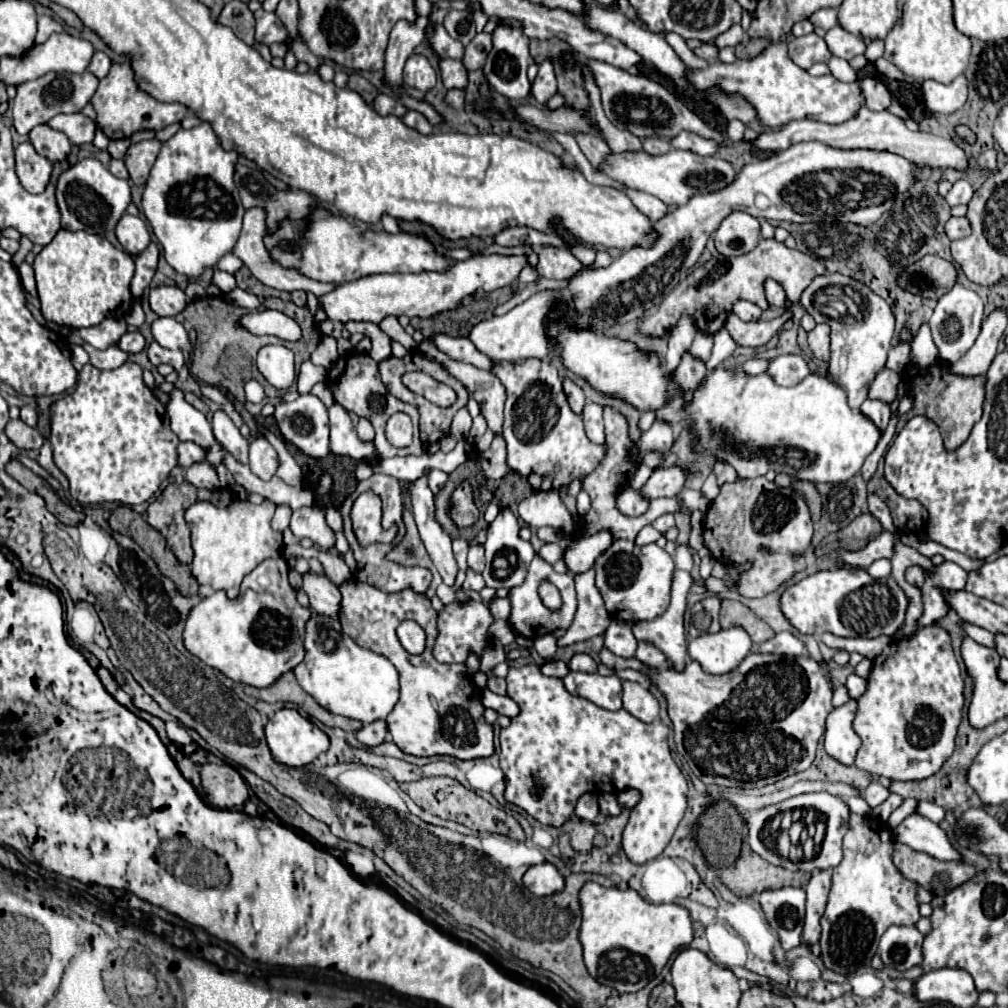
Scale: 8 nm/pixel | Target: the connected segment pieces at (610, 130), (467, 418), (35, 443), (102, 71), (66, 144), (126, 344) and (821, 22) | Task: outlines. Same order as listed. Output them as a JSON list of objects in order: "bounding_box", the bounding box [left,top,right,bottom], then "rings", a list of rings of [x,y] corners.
[{"bounding_box":[585,69,641,153],"rings":[[[585,69],[585,87],[589,89],[589,99],[591,99],[591,107],[595,113],[595,121],[601,127],[601,137],[603,141],[609,145],[609,149],[613,149],[613,153],[621,153],[621,149],[641,149],[641,139],[633,137],[633,133],[617,129],[603,113],[601,109],[601,101],[599,101],[599,93],[597,93],[597,85],[593,81],[593,77],[589,77],[589,69]]]},{"bounding_box":[451,409,471,439],"rings":[[[459,409],[457,415],[453,417],[451,435],[455,435],[457,439],[467,439],[469,437],[469,429],[471,429],[471,415],[467,413],[467,409]]]},{"bounding_box":[5,419,43,449],"rings":[[[21,419],[9,421],[5,427],[5,435],[9,437],[11,443],[15,443],[19,449],[39,449],[43,445],[43,437],[39,435],[37,429],[25,425]]]},{"bounding_box":[89,51,111,79],"rings":[[[97,51],[97,53],[93,55],[93,59],[91,59],[89,71],[91,71],[91,73],[97,77],[97,79],[103,79],[103,77],[109,73],[109,67],[111,67],[111,61],[109,61],[109,57],[107,57],[105,53]]]},{"bounding_box":[29,125,71,161],"rings":[[[37,125],[33,133],[29,133],[29,139],[37,153],[47,157],[49,161],[65,161],[69,151],[71,151],[71,141],[65,137],[65,133],[49,129],[47,125]]]},{"bounding_box":[119,331,145,353],"rings":[[[127,331],[119,341],[119,349],[127,353],[139,353],[143,347],[145,347],[145,337],[139,331]]]},{"bounding_box":[809,9,837,31],"rings":[[[819,9],[809,17],[809,21],[827,31],[837,25],[837,9]]]}]

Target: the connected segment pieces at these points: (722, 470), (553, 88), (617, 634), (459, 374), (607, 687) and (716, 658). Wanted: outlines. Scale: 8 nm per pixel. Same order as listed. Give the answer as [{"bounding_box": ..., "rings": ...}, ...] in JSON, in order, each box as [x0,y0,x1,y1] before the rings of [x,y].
[{"bounding_box":[713,461,739,485],"rings":[[[719,461],[713,465],[713,471],[717,473],[717,479],[721,481],[721,485],[723,485],[725,481],[735,481],[735,479],[739,479],[739,475],[737,475],[735,469],[729,469],[729,465],[721,465]]]},{"bounding_box":[531,59,557,103],"rings":[[[545,59],[539,65],[539,73],[533,83],[531,93],[539,103],[547,103],[547,99],[557,93],[557,79],[555,79],[555,71],[553,71],[553,63],[549,59]]]},{"bounding_box":[605,621,637,659],"rings":[[[611,621],[605,631],[605,647],[623,659],[631,659],[637,649],[637,639],[631,633],[631,625],[625,621]]]},{"bounding_box":[419,339,505,435],"rings":[[[423,339],[419,343],[419,351],[427,359],[439,363],[449,375],[453,375],[457,381],[461,381],[467,387],[471,397],[479,403],[481,415],[485,417],[493,435],[501,435],[503,403],[505,403],[505,387],[501,385],[501,381],[497,381],[497,377],[493,377],[493,373],[485,373],[483,369],[477,369],[473,365],[447,357],[429,339]]]},{"bounding_box":[563,671,621,711],"rings":[[[571,671],[563,679],[563,685],[571,695],[583,697],[601,709],[607,709],[607,711],[621,709],[621,679],[615,675],[603,677],[599,673],[589,675],[589,673]]]},{"bounding_box":[689,627,753,675],"rings":[[[731,627],[731,629],[721,629],[719,633],[705,633],[693,639],[689,643],[689,657],[697,661],[705,669],[705,673],[721,675],[733,671],[751,653],[751,649],[753,649],[753,641],[747,635],[747,631],[743,627]]]}]

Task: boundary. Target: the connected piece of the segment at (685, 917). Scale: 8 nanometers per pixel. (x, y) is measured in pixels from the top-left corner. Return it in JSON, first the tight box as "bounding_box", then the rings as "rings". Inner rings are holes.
{"bounding_box":[579,881,693,993],"rings":[[[587,881],[579,891],[579,903],[579,941],[583,945],[587,971],[595,981],[609,985],[619,993],[643,989],[661,973],[673,951],[689,945],[693,939],[693,925],[685,907],[675,903],[647,903],[635,889],[601,887],[593,881]]]}

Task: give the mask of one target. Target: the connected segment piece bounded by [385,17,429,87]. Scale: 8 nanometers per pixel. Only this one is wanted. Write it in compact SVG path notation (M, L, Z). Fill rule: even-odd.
M417 17L415 23L409 21L397 21L391 35L389 45L385 53L385 81L387 85L401 85L401 73L403 65L409 59L409 55L415 51L417 45L425 41L425 27L429 25L427 17Z

